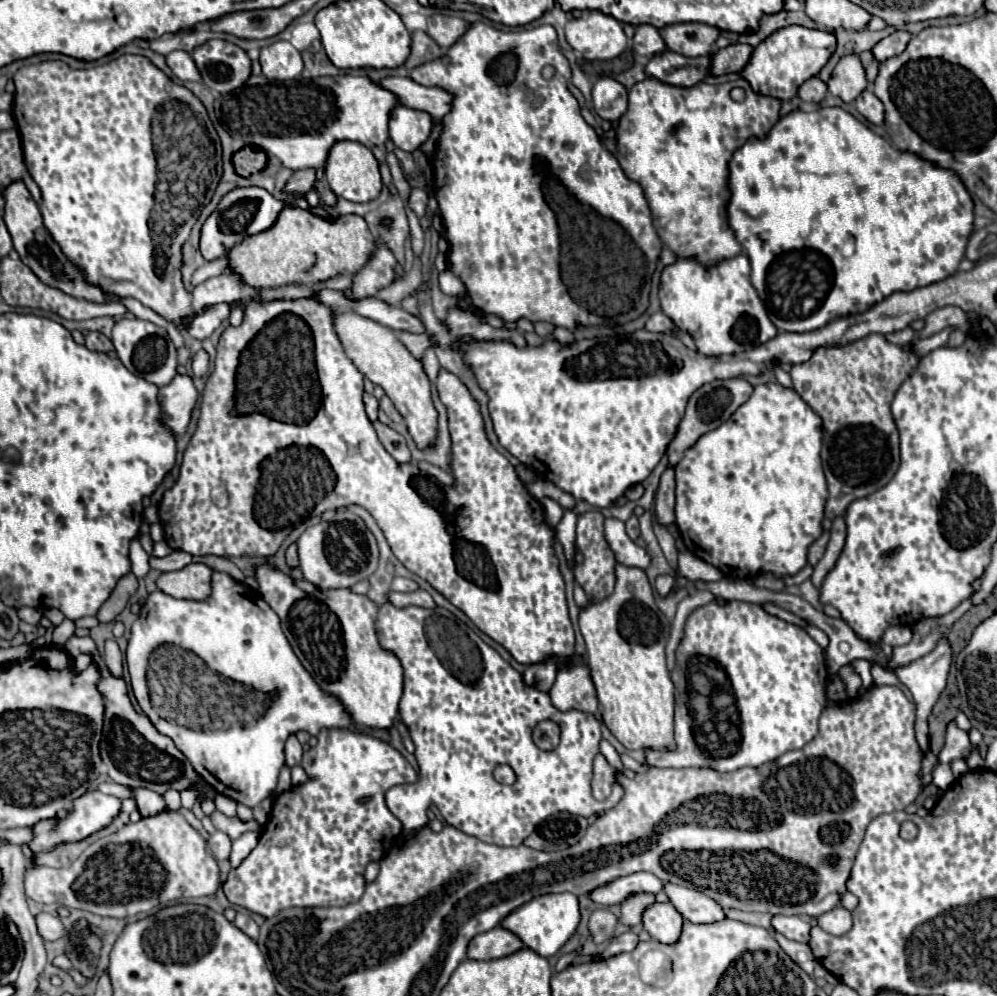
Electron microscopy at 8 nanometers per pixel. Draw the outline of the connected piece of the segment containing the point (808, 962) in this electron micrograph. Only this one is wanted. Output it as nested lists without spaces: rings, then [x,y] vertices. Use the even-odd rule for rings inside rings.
[[[774,933],[774,937],[776,937],[776,941],[780,943],[780,947],[782,947],[790,957],[792,957],[792,961],[798,963],[798,965],[808,973],[808,975],[812,975],[814,965],[816,965],[816,959],[814,959],[810,947],[808,947],[806,943],[790,941],[790,939],[786,939],[784,935],[778,935],[778,933]]]

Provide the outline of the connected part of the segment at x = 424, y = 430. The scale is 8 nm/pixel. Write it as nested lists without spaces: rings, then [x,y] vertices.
[[[306,285],[258,289],[256,295],[260,297],[260,301],[314,297],[314,299],[318,299],[324,305],[340,309],[340,311],[332,311],[334,313],[334,331],[336,331],[336,335],[338,335],[338,339],[340,339],[348,359],[356,365],[356,369],[364,377],[368,377],[374,385],[380,385],[386,391],[386,395],[392,399],[396,409],[402,413],[402,417],[404,417],[404,421],[408,425],[408,431],[414,437],[418,447],[426,447],[426,445],[430,445],[434,441],[438,413],[436,413],[436,409],[432,405],[432,399],[430,399],[430,381],[428,381],[426,373],[422,371],[422,363],[416,357],[410,355],[410,351],[402,345],[402,341],[394,333],[394,331],[422,333],[424,325],[422,325],[422,321],[418,317],[410,315],[402,307],[392,307],[392,305],[380,301],[378,297],[350,299],[342,291],[332,291],[332,289],[314,291],[312,287],[306,287]]]

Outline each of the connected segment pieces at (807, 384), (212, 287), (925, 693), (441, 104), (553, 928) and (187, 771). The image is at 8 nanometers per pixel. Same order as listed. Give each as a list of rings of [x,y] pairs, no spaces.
[[[880,333],[866,335],[854,343],[840,347],[818,347],[812,357],[804,363],[796,363],[790,369],[794,391],[822,417],[824,421],[824,439],[822,439],[822,463],[824,475],[828,483],[828,501],[824,507],[824,515],[834,519],[844,515],[846,507],[860,497],[866,497],[878,489],[882,489],[896,473],[900,465],[900,441],[898,429],[890,411],[890,403],[894,399],[896,389],[916,371],[920,357],[906,347],[892,345]]]
[[[226,269],[218,277],[206,279],[204,283],[196,285],[192,291],[192,309],[202,311],[206,305],[216,305],[216,303],[234,303],[242,297],[248,297],[252,293],[252,287],[242,281],[242,277]]]
[[[940,637],[936,647],[922,659],[910,663],[910,667],[900,667],[896,671],[898,679],[908,687],[916,703],[916,737],[928,735],[928,715],[938,701],[942,689],[946,687],[948,671],[952,663],[952,649],[946,637]]]
[[[386,77],[380,81],[382,87],[394,91],[402,105],[428,111],[434,117],[434,123],[440,121],[452,109],[452,93],[442,87],[426,87],[414,83],[410,77]]]
[[[548,893],[530,899],[522,907],[514,909],[500,921],[500,927],[512,931],[528,949],[536,951],[542,957],[552,957],[576,931],[580,921],[578,897],[574,893]]]
[[[74,635],[64,643],[64,649],[72,657],[76,657],[78,653],[92,653],[94,663],[98,663],[98,667],[100,667],[102,679],[98,683],[98,689],[102,691],[102,695],[106,699],[106,723],[104,723],[104,737],[100,743],[100,755],[108,767],[108,775],[112,777],[112,781],[126,785],[126,787],[146,787],[160,795],[166,793],[168,789],[186,791],[190,787],[194,787],[198,781],[198,773],[194,771],[190,761],[176,749],[176,745],[170,737],[158,733],[156,727],[152,725],[152,721],[134,709],[134,705],[128,697],[126,683],[122,679],[116,679],[110,675],[108,667],[98,657],[94,641],[90,637]]]

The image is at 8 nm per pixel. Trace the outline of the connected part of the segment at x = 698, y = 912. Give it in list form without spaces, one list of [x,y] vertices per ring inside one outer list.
[[[666,883],[664,893],[668,895],[670,903],[678,909],[678,913],[692,923],[714,923],[714,921],[722,921],[726,917],[722,907],[718,907],[718,903],[714,903],[714,899],[702,895],[696,889]]]

